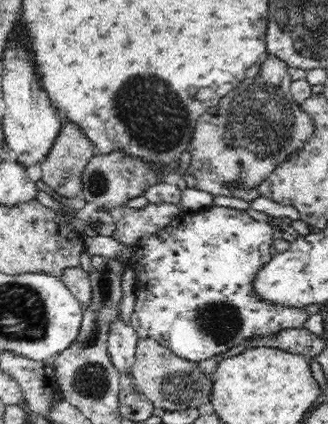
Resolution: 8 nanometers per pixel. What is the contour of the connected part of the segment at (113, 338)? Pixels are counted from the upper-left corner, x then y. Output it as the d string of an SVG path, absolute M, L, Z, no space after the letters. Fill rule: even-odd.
M119 319L112 324L108 336L108 351L114 367L120 372L124 382L131 379L131 368L135 362L138 334L129 322Z

